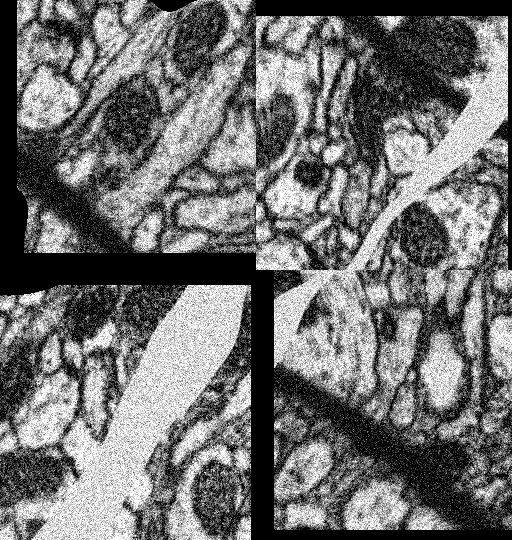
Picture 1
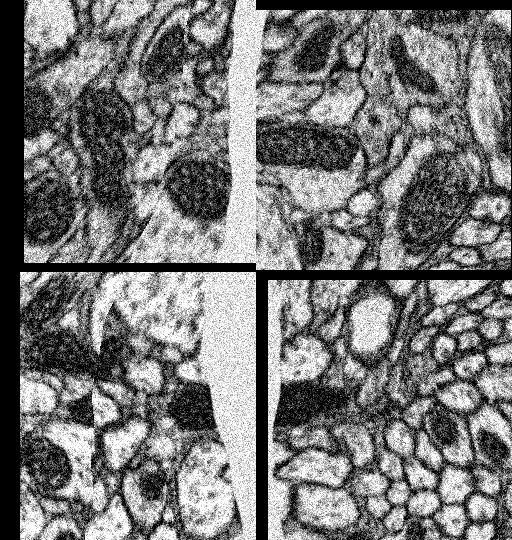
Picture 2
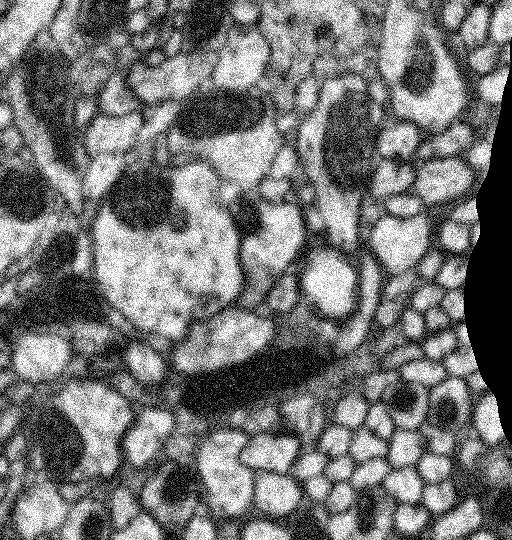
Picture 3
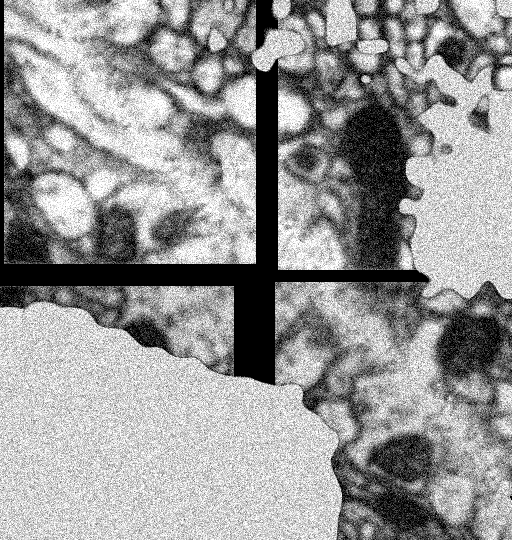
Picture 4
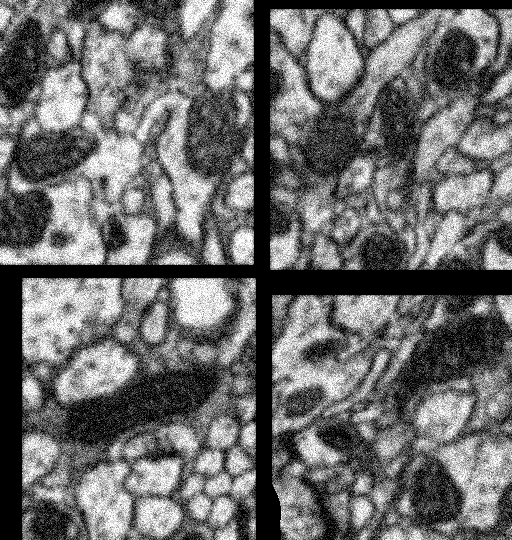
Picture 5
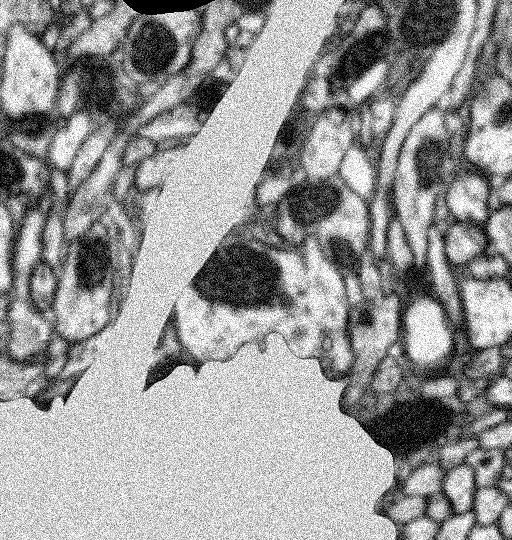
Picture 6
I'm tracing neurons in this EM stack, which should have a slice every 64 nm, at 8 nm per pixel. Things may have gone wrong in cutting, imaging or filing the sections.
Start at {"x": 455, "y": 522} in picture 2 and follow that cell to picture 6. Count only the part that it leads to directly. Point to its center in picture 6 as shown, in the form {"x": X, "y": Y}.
{"x": 488, "y": 539}

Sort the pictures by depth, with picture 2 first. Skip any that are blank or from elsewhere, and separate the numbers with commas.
2, 3, 5, 1, 6, 4

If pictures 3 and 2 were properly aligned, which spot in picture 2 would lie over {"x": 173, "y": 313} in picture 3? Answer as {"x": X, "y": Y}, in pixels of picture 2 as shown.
{"x": 187, "y": 321}

